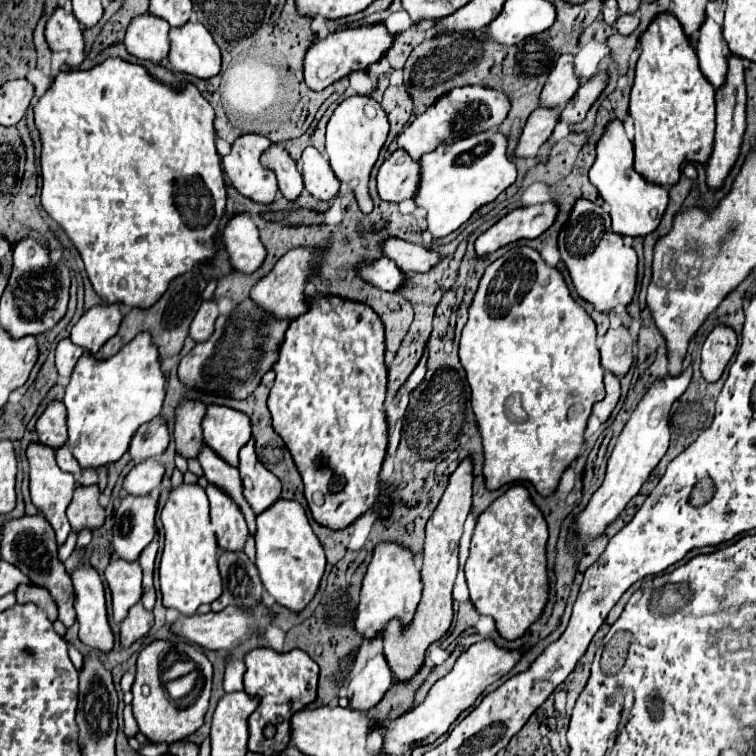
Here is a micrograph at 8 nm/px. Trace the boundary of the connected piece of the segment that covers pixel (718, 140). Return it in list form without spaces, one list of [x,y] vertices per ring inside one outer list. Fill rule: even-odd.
[[[729,55],[729,71],[727,71],[727,81],[721,87],[721,93],[717,93],[717,129],[715,129],[715,145],[713,145],[713,155],[707,163],[707,187],[717,191],[723,187],[723,181],[731,173],[739,151],[743,143],[743,133],[745,133],[745,81],[743,81],[743,67],[741,59],[735,55]]]

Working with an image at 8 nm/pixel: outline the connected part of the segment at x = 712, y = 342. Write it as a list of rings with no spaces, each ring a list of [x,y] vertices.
[[[719,325],[709,333],[701,353],[701,373],[705,381],[709,383],[719,381],[735,349],[737,349],[737,335],[731,327]]]

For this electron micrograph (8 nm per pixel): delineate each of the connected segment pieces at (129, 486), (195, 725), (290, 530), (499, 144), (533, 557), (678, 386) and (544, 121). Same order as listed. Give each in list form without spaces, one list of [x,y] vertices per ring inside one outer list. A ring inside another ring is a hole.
[[[143,459],[139,461],[125,477],[123,489],[131,495],[147,495],[151,493],[163,479],[165,465],[157,459]]]
[[[149,645],[139,653],[137,659],[137,675],[135,675],[135,683],[133,683],[133,715],[135,721],[139,725],[139,731],[151,741],[151,743],[177,743],[187,739],[189,735],[193,735],[201,725],[203,725],[203,717],[207,713],[207,705],[209,705],[209,693],[211,693],[211,663],[207,663],[205,655],[201,653],[201,649],[195,649],[193,661],[203,663],[203,675],[205,675],[205,689],[203,693],[195,699],[193,707],[187,709],[177,709],[175,703],[171,703],[171,699],[167,697],[167,691],[163,683],[161,683],[161,675],[159,675],[159,665],[161,659],[149,659]]]
[[[279,499],[273,507],[269,507],[269,511],[265,511],[265,515],[257,517],[257,535],[255,535],[255,543],[257,543],[257,569],[263,581],[263,587],[267,589],[267,593],[283,607],[287,607],[293,613],[303,611],[309,601],[315,597],[321,577],[325,573],[325,553],[321,543],[317,541],[315,533],[311,531],[309,519],[303,511],[303,507],[297,501],[285,501]]]
[[[495,129],[465,137],[465,139],[457,139],[453,143],[441,143],[437,145],[435,151],[425,153],[421,157],[421,163],[423,163],[421,165],[421,187],[415,195],[415,203],[417,207],[427,211],[427,233],[433,239],[445,237],[453,233],[455,229],[459,229],[479,207],[495,201],[499,193],[503,193],[517,179],[515,163],[507,153],[507,137]],[[477,147],[483,147],[483,155],[477,155]]]
[[[515,485],[479,515],[471,539],[471,555],[465,577],[471,601],[481,615],[495,619],[503,639],[515,641],[541,617],[549,601],[547,577],[547,523],[529,499],[525,487]]]
[[[687,367],[677,377],[665,375],[661,379],[655,379],[651,387],[647,389],[647,393],[643,395],[643,399],[639,401],[639,405],[635,407],[635,411],[631,413],[627,425],[617,437],[617,445],[609,459],[603,485],[593,493],[587,509],[573,523],[573,531],[579,535],[581,549],[585,547],[585,541],[589,537],[591,539],[599,537],[607,529],[607,525],[619,517],[623,507],[639,493],[641,485],[647,481],[651,471],[657,467],[657,463],[665,455],[669,447],[669,411],[671,411],[671,405],[687,391],[691,383],[691,375],[693,375],[693,367]]]
[[[547,107],[535,109],[527,119],[525,131],[515,149],[515,157],[535,157],[541,145],[551,137],[557,123],[559,123],[559,109],[547,109]]]

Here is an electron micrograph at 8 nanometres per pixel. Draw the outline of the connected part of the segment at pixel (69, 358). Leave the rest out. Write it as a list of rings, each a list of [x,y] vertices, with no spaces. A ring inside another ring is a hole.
[[[63,339],[59,341],[57,345],[57,353],[55,353],[55,361],[57,361],[57,371],[61,377],[69,379],[73,369],[75,369],[75,363],[79,361],[79,357],[83,355],[81,347],[69,343],[69,339]]]

